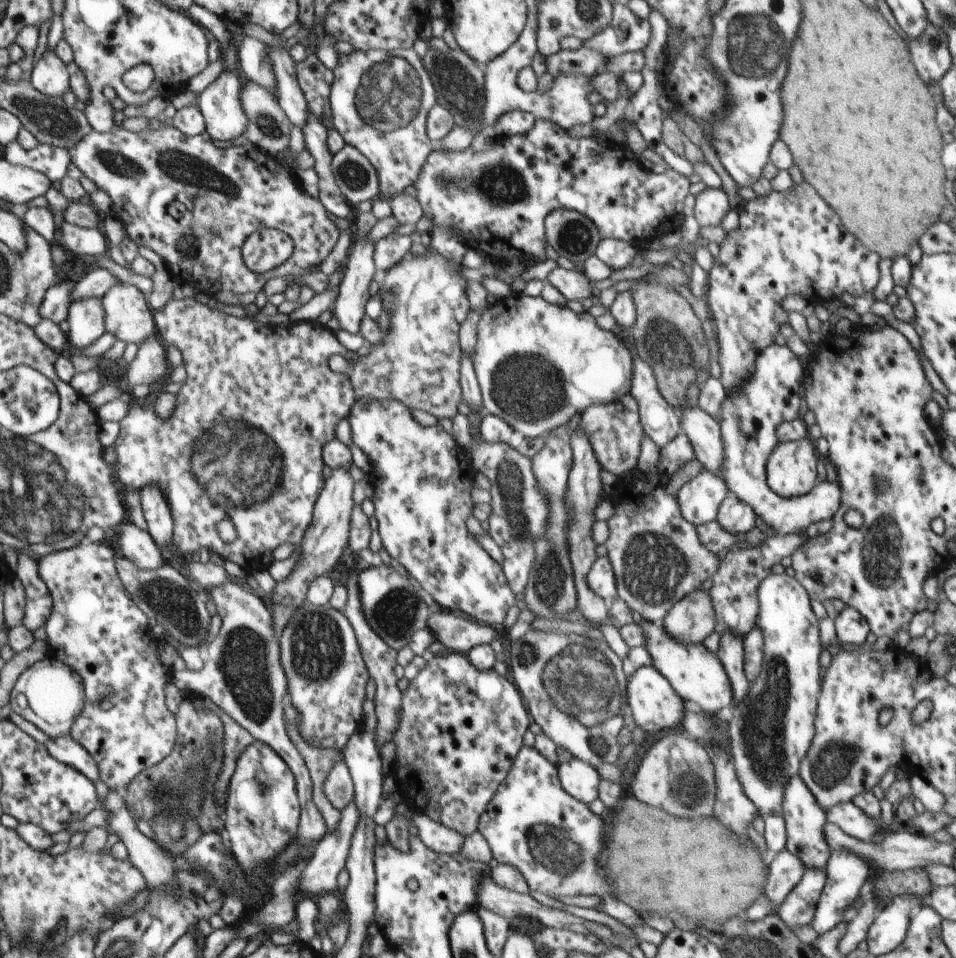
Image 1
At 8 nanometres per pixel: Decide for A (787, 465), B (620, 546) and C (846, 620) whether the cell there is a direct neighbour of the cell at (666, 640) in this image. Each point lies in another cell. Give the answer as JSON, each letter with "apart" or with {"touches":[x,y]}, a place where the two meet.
{"A":"apart","B":{"touches":[647,620]},"C":"apart"}

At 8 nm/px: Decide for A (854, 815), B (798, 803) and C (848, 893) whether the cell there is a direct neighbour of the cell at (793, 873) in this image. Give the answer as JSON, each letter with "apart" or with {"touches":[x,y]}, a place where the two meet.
{"A":"apart","B":{"touches":[797,857]},"C":"apart"}

